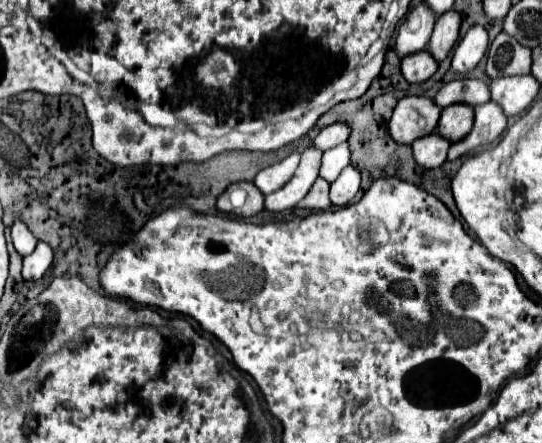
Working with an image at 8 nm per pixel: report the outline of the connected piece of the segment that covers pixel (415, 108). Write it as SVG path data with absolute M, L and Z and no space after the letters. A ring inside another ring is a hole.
M405 96L395 106L389 134L399 144L411 144L415 138L435 130L439 114L441 108L437 108L429 96Z

